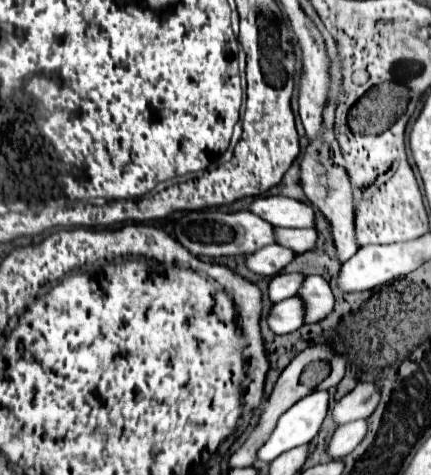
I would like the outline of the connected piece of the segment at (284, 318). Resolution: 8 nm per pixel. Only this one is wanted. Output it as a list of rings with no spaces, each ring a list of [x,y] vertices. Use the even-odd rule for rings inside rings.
[[[291,297],[275,303],[269,315],[269,327],[277,333],[293,333],[305,325],[305,301],[301,297]]]

